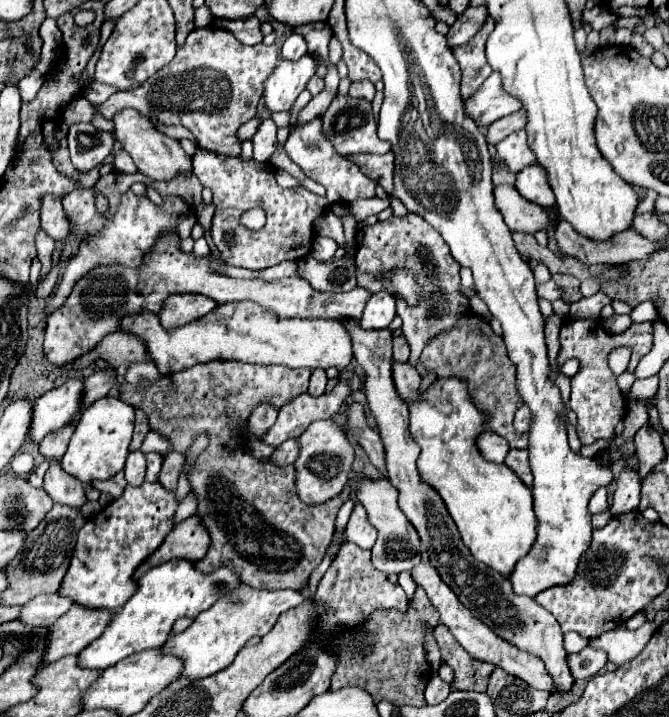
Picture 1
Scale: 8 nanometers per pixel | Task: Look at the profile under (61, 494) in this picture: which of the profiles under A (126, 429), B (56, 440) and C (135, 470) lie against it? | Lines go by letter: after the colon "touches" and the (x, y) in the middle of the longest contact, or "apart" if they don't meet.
A: touches (70, 474)
B: touches (54, 457)
C: apart

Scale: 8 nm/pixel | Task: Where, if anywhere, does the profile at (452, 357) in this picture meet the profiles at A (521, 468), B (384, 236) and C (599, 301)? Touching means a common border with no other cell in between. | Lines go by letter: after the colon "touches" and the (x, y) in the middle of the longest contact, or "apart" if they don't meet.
A: touches (518, 448)
B: touches (440, 334)
C: apart

